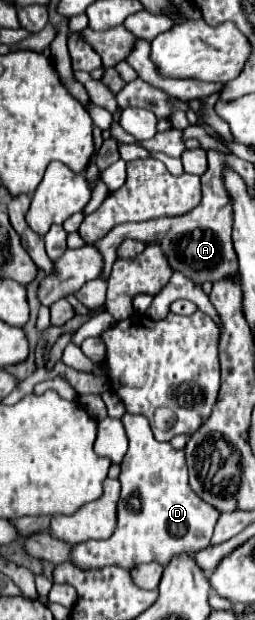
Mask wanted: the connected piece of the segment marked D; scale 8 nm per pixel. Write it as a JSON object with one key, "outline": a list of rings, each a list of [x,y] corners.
{"outline":[[[125,413],[121,423],[129,437],[129,449],[121,461],[121,497],[117,503],[117,527],[105,541],[85,541],[71,549],[71,561],[83,571],[117,565],[133,569],[139,563],[157,561],[169,565],[175,555],[193,555],[211,543],[219,509],[205,503],[187,483],[183,451],[153,437],[143,415]]]}

